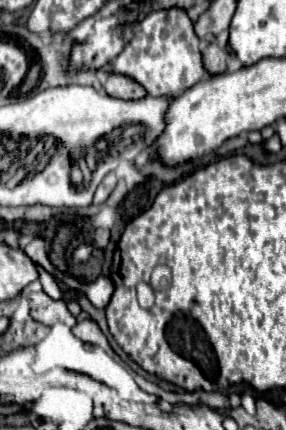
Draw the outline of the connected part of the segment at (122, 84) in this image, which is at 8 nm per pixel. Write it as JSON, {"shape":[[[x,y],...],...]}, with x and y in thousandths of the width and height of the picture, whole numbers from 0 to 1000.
{"shape":[[[392,163],[378,167],[364,209],[371,209],[371,219],[385,219],[399,228],[427,228],[427,233],[483,233],[483,228],[510,223],[510,209],[490,195],[476,195],[476,186],[462,186],[455,177],[392,167]]]}

